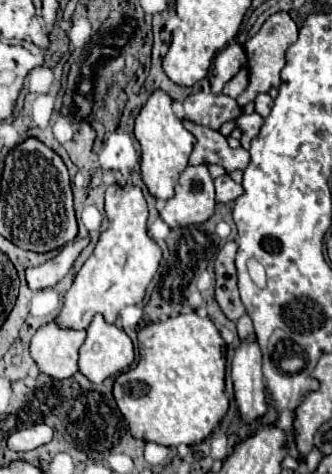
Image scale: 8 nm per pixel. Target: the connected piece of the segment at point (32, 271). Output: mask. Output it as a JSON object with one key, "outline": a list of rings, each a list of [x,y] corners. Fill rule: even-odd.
{"outline":[[[76,238],[68,244],[64,244],[52,260],[48,260],[40,266],[28,266],[26,268],[28,286],[32,290],[44,290],[44,288],[52,288],[54,284],[58,284],[68,274],[68,270],[72,268],[74,260],[78,258],[78,254],[82,252],[82,248],[86,244],[88,244],[88,238]]]}

